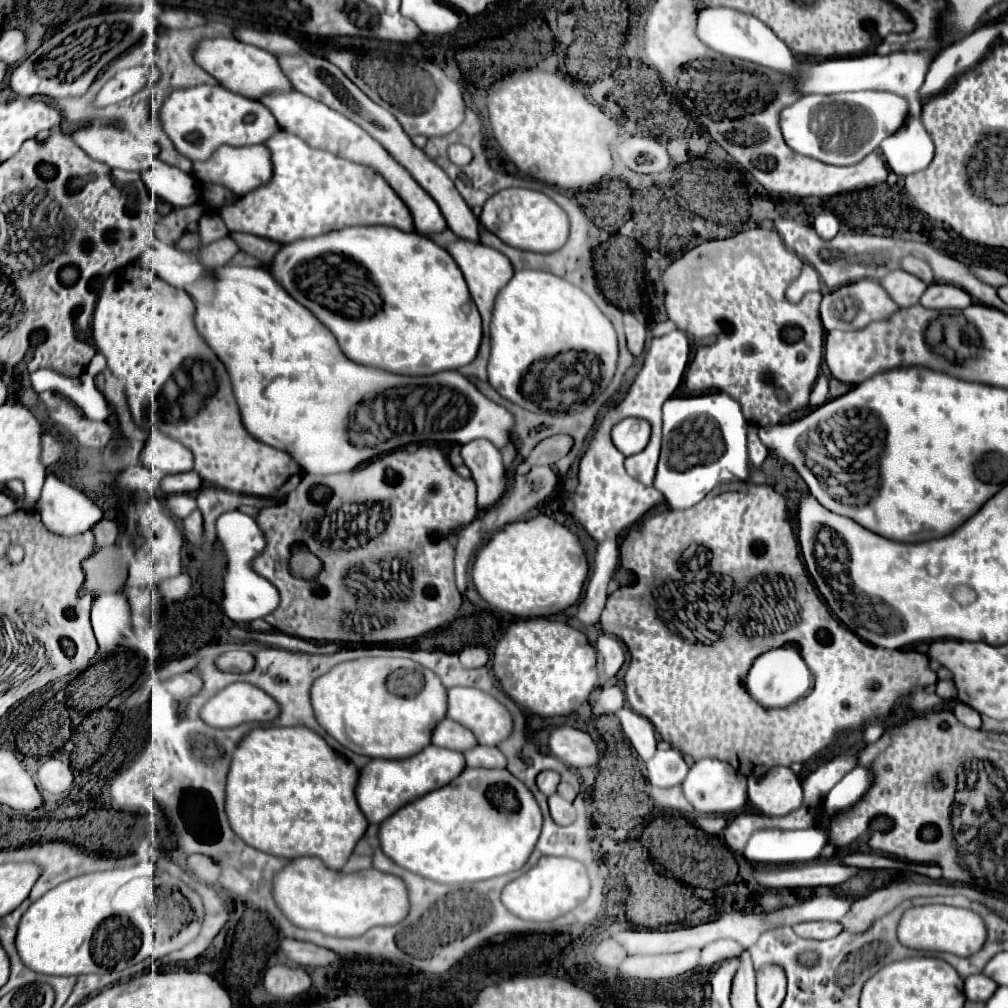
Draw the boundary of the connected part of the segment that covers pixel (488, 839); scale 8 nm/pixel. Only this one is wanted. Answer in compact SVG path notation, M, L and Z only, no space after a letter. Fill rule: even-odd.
M465 768L447 786L409 802L389 816L379 828L379 840L383 852L405 870L439 884L471 884L521 870L537 844L541 824L543 816L537 800L521 780L513 778L507 770ZM493 782L509 782L517 790L521 806L507 784L493 786ZM485 786L491 786L487 796L497 810L517 810L517 814L497 814L485 802Z

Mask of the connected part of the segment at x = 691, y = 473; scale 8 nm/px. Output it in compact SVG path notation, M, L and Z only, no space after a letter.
M705 394L693 398L669 398L663 404L663 446L657 466L653 486L663 492L669 508L685 510L703 500L721 482L741 482L747 478L747 422L743 418L741 406L729 394Z

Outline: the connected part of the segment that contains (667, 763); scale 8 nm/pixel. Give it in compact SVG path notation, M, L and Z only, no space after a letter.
M657 750L647 762L647 780L659 788L673 788L685 780L689 766L679 750Z

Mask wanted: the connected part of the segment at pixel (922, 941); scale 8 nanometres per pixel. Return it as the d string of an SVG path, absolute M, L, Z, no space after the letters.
M943 904L931 906L913 906L909 908L897 928L899 942L907 948L915 950L935 950L935 952L951 952L955 956L973 956L985 944L985 922L981 922L979 914L965 908L953 908Z

